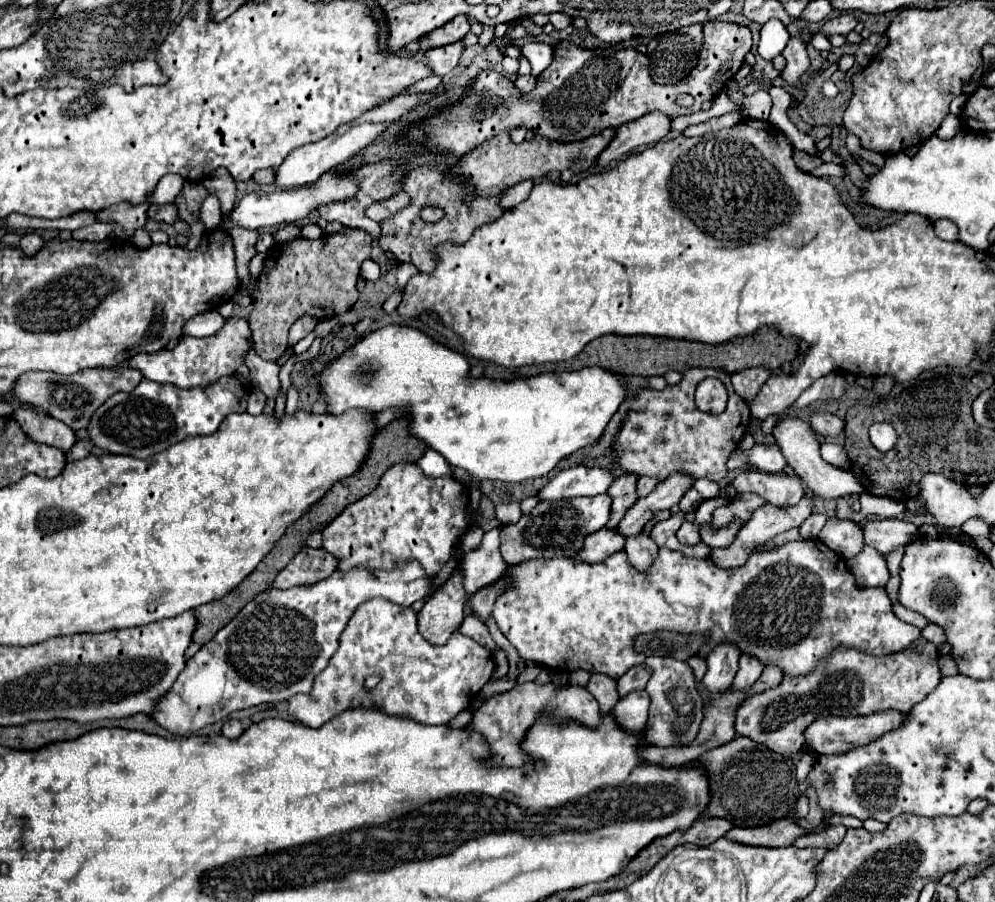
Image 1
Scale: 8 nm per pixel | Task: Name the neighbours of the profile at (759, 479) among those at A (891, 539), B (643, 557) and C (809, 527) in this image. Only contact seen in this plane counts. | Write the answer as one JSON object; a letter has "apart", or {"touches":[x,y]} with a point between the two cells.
{"A":"apart","B":"apart","C":"apart"}

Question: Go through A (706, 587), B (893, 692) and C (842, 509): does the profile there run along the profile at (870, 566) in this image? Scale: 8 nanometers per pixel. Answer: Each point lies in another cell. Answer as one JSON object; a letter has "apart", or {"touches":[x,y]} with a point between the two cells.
{"A":{"touches":[855,580]},"B":"apart","C":"apart"}

